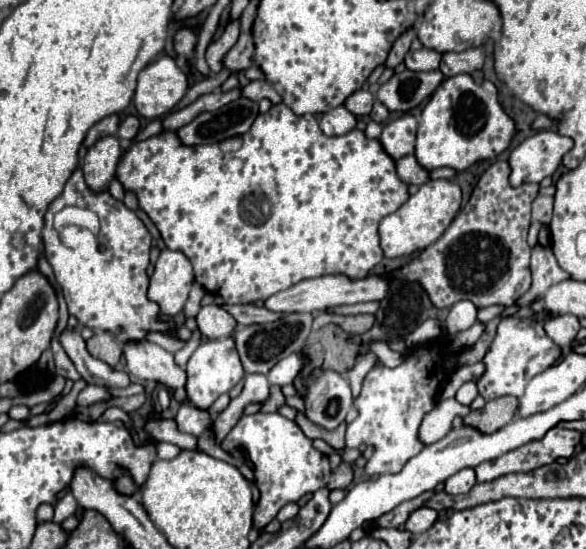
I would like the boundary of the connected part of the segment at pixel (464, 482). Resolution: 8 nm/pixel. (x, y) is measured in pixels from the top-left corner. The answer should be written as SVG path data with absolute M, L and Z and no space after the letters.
M464 468L460 472L456 472L454 476L450 476L446 480L444 490L448 494L468 494L468 490L472 490L472 486L476 484L476 474L472 468Z

